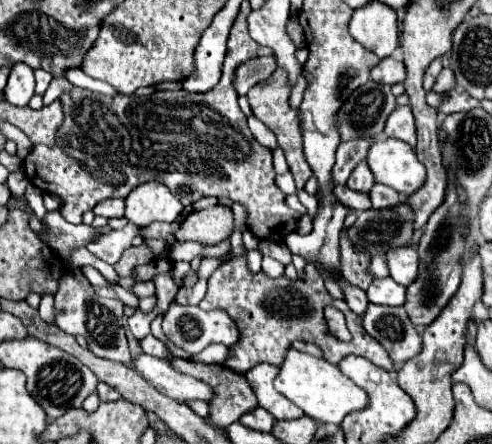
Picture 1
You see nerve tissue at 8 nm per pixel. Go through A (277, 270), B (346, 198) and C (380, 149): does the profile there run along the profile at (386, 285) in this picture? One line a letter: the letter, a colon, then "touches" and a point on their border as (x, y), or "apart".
A: apart
B: apart
C: apart

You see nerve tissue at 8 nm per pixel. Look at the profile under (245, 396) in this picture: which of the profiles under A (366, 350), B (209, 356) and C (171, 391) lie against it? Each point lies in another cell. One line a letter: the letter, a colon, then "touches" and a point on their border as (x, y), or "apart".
A: touches (232, 369)
B: touches (205, 362)
C: touches (193, 377)

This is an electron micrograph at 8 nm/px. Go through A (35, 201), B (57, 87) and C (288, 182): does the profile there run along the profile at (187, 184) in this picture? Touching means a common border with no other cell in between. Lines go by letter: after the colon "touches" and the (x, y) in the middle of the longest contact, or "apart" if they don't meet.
A: touches (37, 187)
B: touches (66, 92)
C: touches (277, 186)

